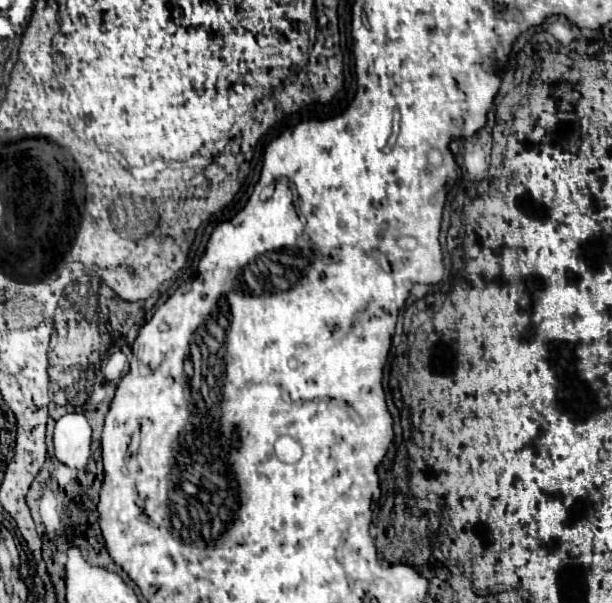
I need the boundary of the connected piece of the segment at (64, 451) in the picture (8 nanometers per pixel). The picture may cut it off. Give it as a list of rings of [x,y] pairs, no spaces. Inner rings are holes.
[[[70,413],[56,421],[54,451],[56,459],[72,469],[84,469],[90,459],[92,429],[84,415]]]

